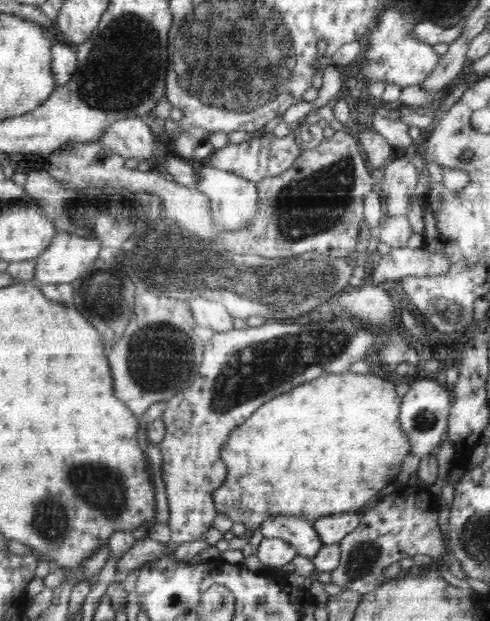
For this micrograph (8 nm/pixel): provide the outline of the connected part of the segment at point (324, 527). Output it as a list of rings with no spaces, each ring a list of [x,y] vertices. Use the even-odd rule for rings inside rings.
[[[360,512],[340,513],[317,518],[314,528],[324,545],[340,543],[341,540],[358,528]]]

